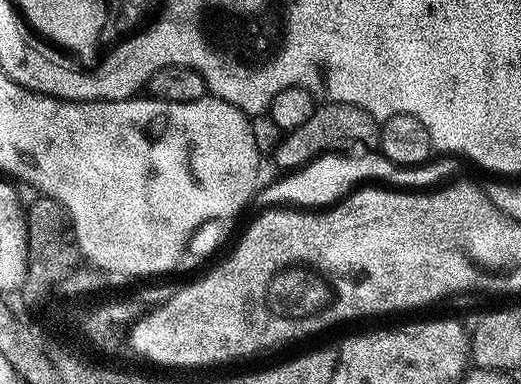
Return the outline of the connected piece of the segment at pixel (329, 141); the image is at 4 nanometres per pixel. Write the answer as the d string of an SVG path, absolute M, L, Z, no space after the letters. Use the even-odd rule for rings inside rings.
M324 102L317 107L314 114L310 114L310 118L306 118L306 122L302 122L302 126L298 126L294 131L287 133L281 139L281 142L274 153L274 159L280 170L295 170L303 168L310 161L316 159L317 156L327 153L335 144L365 144L366 147L375 149L380 142L380 125L381 121L376 120L366 110L362 110L358 106L350 106L349 104L334 104Z

